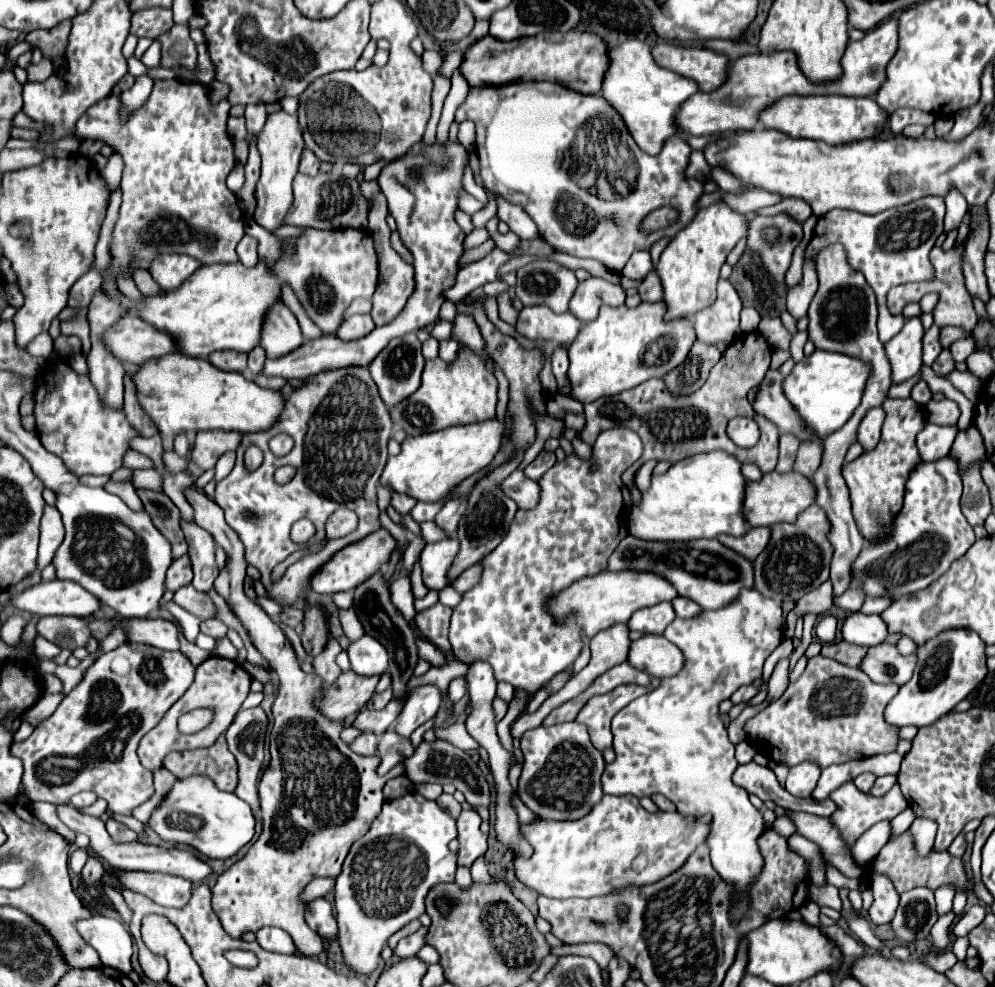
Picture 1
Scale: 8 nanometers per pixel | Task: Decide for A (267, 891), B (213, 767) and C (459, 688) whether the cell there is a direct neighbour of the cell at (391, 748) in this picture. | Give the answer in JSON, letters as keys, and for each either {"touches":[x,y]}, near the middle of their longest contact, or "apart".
{"A":{"touches":[388,770]},"B":"apart","C":"apart"}

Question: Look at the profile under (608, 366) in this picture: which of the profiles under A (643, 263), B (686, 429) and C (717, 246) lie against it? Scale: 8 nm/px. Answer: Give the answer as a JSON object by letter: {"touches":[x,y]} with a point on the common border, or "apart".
{"A":"apart","B":{"touches":[636,386]},"C":{"touches":[675,317]}}

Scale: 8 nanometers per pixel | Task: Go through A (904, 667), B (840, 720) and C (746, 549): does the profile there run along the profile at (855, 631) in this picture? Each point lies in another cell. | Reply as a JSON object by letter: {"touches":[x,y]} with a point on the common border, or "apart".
{"A":{"touches":[875,644]},"B":"apart","C":"apart"}

